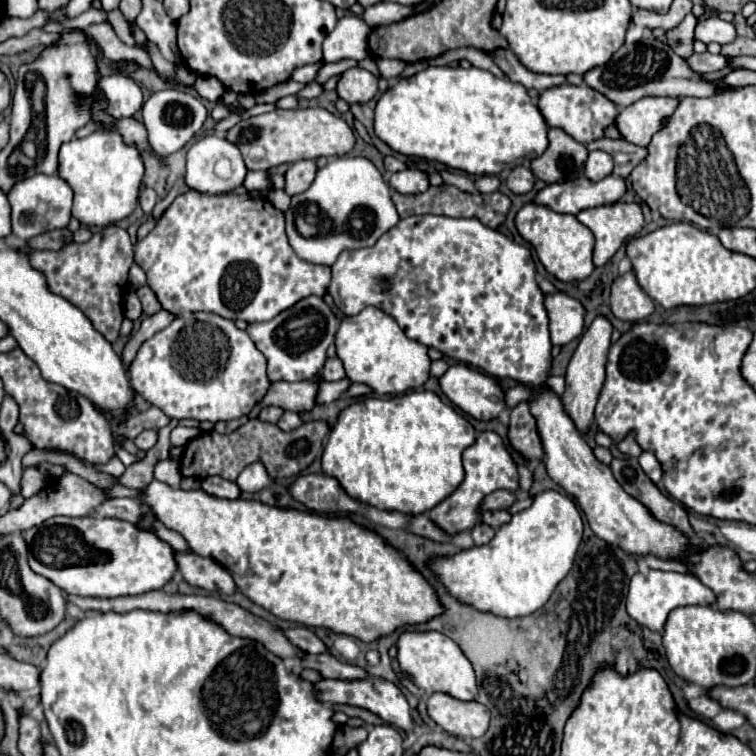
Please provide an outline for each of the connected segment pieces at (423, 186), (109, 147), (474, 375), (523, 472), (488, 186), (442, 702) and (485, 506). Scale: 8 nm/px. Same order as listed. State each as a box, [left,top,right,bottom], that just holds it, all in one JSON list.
[[389,170,429,194],[59,132,143,226],[441,364,503,420],[517,464,533,490],[475,176,501,194],[427,692,491,738],[481,490,515,512]]

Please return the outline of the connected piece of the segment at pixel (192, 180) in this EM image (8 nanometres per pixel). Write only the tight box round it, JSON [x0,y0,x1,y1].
[185,134,247,194]

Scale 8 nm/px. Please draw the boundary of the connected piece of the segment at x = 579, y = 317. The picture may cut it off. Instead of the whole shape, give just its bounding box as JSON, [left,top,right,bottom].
[545,292,585,346]

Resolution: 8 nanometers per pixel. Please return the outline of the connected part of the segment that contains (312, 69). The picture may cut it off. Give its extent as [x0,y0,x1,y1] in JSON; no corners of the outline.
[293,62,323,84]

